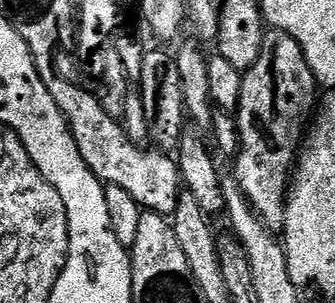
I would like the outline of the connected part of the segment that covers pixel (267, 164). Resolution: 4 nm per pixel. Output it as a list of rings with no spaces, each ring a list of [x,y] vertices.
[[[273,29],[264,35],[264,47],[258,60],[242,75],[240,105],[234,114],[240,138],[239,150],[234,157],[234,181],[260,221],[269,230],[280,232],[284,228],[290,175],[301,151],[306,127],[317,109],[318,83],[310,64],[306,64],[298,40]]]

